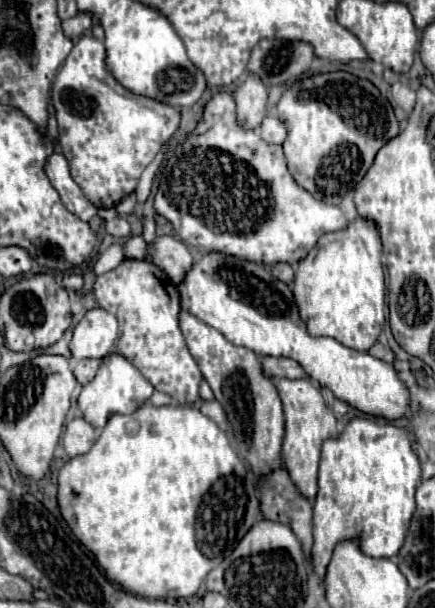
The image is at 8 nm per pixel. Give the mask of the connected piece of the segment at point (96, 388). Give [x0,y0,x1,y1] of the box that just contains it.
[79,354,155,428]

